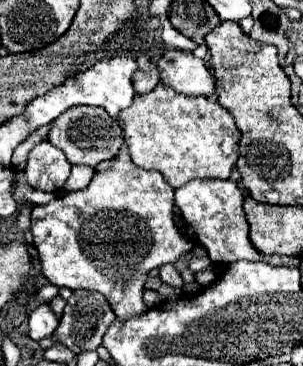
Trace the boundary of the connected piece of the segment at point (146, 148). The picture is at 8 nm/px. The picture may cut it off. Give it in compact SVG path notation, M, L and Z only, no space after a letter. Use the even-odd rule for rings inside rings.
M156 85L146 95L136 95L132 105L120 113L124 121L124 141L130 149L130 157L142 169L160 171L166 183L174 189L182 187L190 179L228 179L238 161L238 141L240 131L234 125L234 117L228 109L208 97L188 97L174 93L164 85Z

